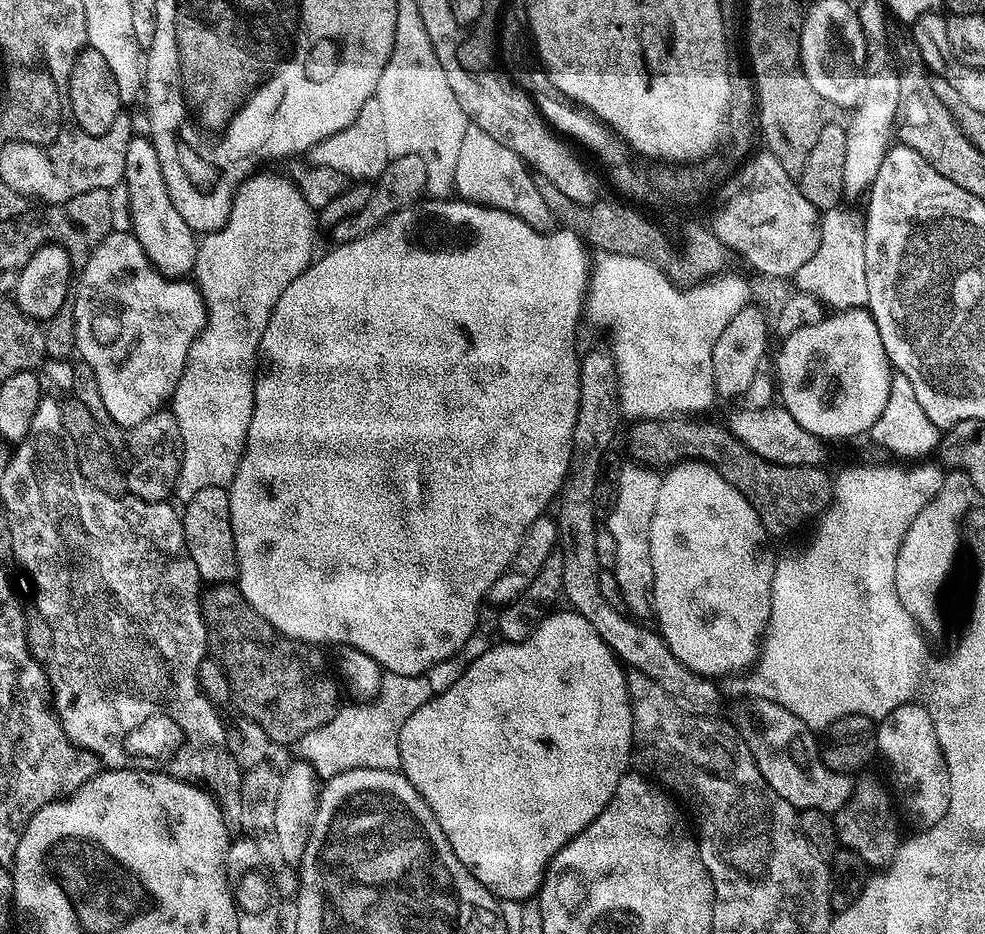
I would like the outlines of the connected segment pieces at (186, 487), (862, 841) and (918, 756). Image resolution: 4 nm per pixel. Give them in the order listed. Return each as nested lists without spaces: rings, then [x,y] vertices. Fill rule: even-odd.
[[[263,175],[250,176],[244,181],[236,193],[228,221],[218,231],[207,233],[196,250],[194,283],[204,299],[208,320],[199,338],[190,346],[182,378],[170,401],[170,410],[178,418],[178,430],[182,434],[184,453],[176,492],[184,498],[198,494],[198,490],[206,490],[206,486],[227,488],[236,477],[254,410],[262,334],[266,334],[270,314],[282,290],[286,290],[298,274],[305,272],[314,259],[312,239],[318,233],[318,220],[306,202],[300,184],[284,176]]]
[[[857,779],[848,801],[834,813],[837,841],[847,851],[857,852],[876,870],[891,864],[902,843],[901,817],[898,815],[893,793],[885,785],[884,788],[876,780]],[[896,812],[898,817],[896,817]]]
[[[917,702],[898,706],[876,729],[876,747],[879,759],[888,763],[892,775],[891,791],[903,815],[920,824],[921,829],[933,828],[950,806],[950,774],[944,750],[938,740],[931,711]]]

